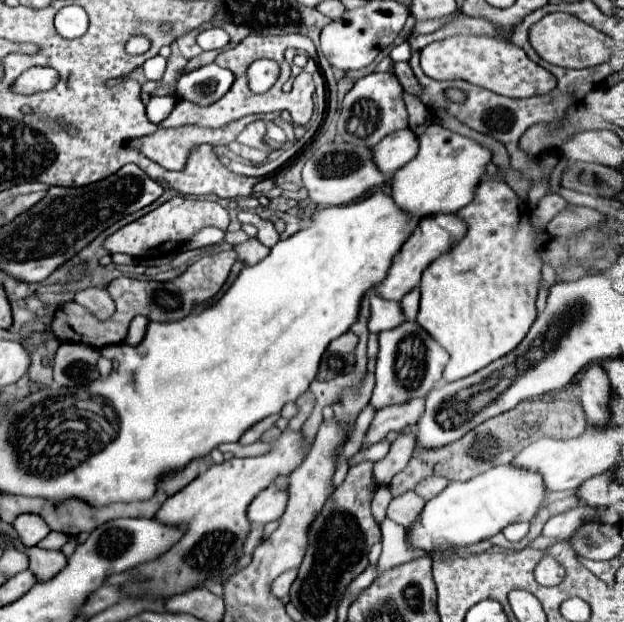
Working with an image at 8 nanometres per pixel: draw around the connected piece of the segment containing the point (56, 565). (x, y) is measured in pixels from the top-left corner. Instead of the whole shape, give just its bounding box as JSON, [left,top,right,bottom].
[23,547,67,583]

